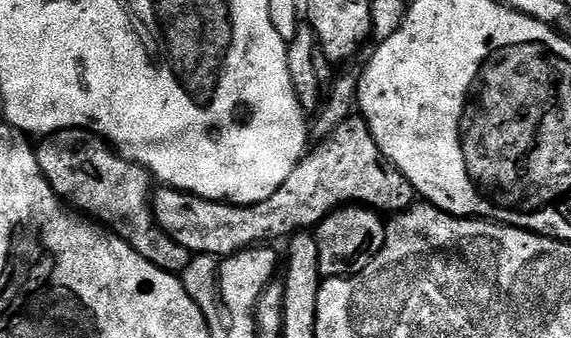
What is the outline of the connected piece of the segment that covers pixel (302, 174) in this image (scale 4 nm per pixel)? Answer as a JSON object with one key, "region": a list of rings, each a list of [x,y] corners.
{"region":[[[351,116],[315,146],[296,164],[292,176],[268,200],[255,206],[213,202],[189,190],[155,189],[150,207],[156,224],[191,255],[221,260],[270,244],[273,238],[286,240],[299,232],[313,231],[342,206],[369,206],[393,216],[415,205],[414,186],[382,155],[365,118]]]}

